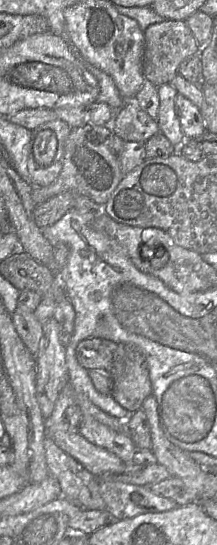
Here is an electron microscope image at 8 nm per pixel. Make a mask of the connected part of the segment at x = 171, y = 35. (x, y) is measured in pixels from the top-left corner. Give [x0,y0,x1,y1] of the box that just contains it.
[143,20,200,87]

